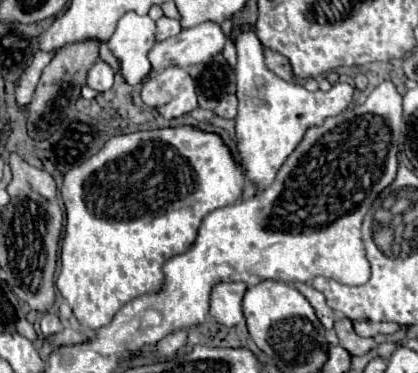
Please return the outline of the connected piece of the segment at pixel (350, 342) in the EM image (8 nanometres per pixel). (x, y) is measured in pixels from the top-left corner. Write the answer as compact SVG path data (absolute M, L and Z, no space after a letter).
M340 318L336 324L334 324L334 330L338 334L338 340L340 340L340 346L344 350L348 350L350 356L362 356L366 354L368 350L376 348L378 344L382 344L384 340L376 342L376 338L362 338L354 332L352 328L352 322L348 318Z

